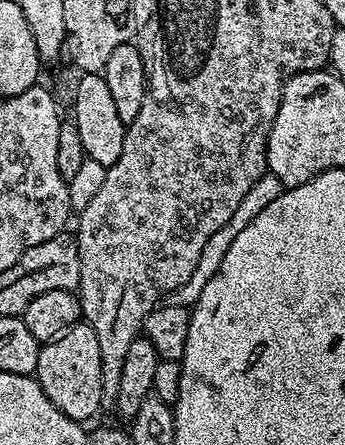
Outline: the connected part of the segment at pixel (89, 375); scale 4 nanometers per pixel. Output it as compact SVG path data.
M82 320L75 323L73 328L69 328L60 338L40 345L37 356L37 368L34 377L39 383L39 387L49 396L49 400L65 416L69 416L74 422L86 423L86 418L94 416L103 406L103 389L101 388L101 348L97 345L97 332Z

